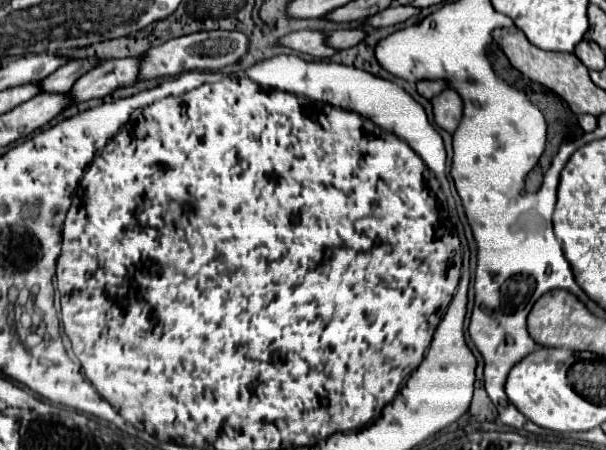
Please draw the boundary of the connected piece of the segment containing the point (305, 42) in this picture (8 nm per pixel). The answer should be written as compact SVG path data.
M299 30L283 36L277 44L287 46L299 54L307 54L315 60L325 60L335 54L333 48L327 48L325 44L325 34L323 32L313 32L313 30Z

